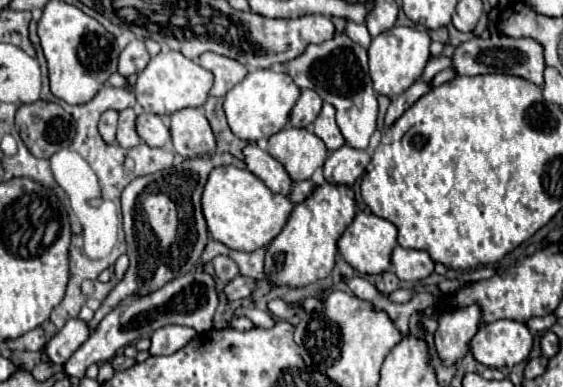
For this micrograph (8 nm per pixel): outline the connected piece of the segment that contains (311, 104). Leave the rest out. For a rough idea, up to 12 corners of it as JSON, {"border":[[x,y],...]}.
{"border":[[304,89],[290,113],[290,125],[308,127],[322,109],[322,99]]}

